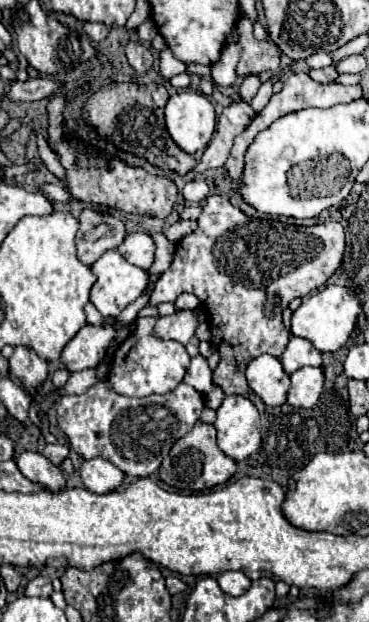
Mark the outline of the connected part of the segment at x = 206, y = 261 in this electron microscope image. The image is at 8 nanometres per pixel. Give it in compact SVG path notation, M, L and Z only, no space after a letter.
M214 194L206 198L204 210L198 218L198 228L176 244L174 262L170 270L166 270L164 276L156 282L154 292L150 296L150 306L156 306L160 302L176 302L176 298L184 292L194 294L200 300L200 304L204 304L210 316L210 332L214 336L212 344L220 354L220 362L214 370L212 382L220 386L226 396L238 396L238 394L248 396L250 388L246 384L244 370L250 364L250 360L258 358L260 354L270 354L274 358L280 358L280 354L288 344L290 332L282 324L282 310L296 296L306 296L318 290L322 284L326 284L326 280L340 266L342 254L344 254L344 228L338 222L298 228L298 226L286 226L280 220L250 218L240 208L230 204L230 200L226 200L220 194Z

